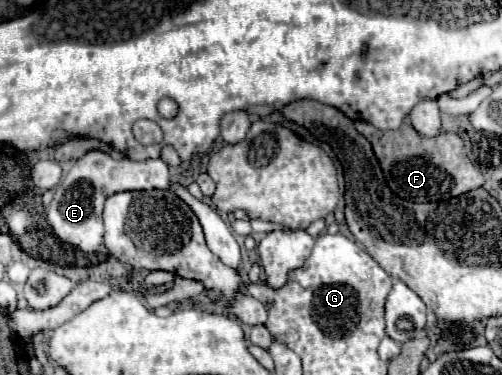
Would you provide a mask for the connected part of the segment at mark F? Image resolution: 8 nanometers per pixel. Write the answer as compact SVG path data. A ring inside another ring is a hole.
M405 120L399 130L379 130L369 122L355 122L355 128L371 142L375 156L383 168L385 180L399 198L411 202L439 202L439 184L441 200L449 200L475 190L485 182L483 174L467 158L463 140L457 134L443 132L435 138L423 138L415 132L409 120Z

